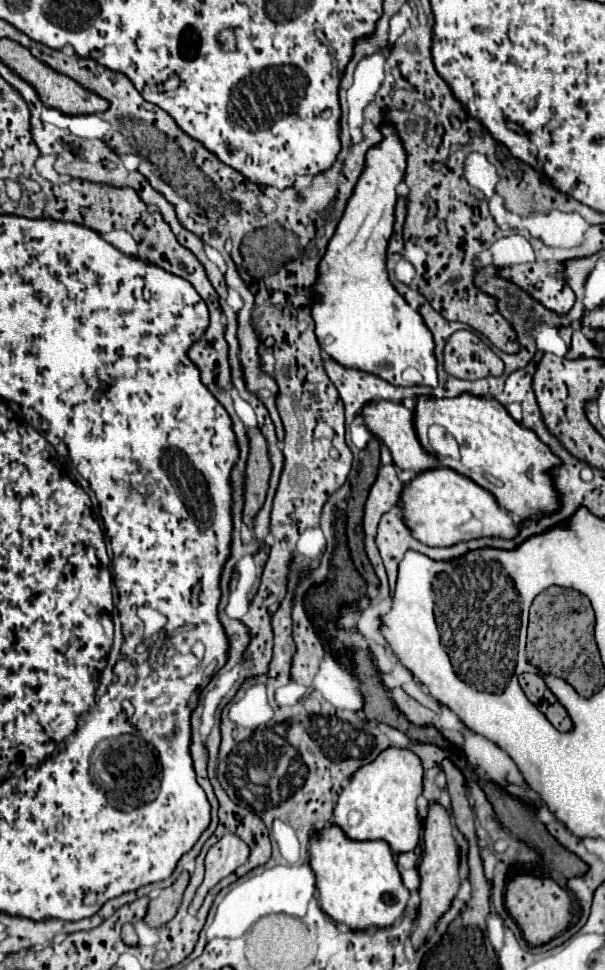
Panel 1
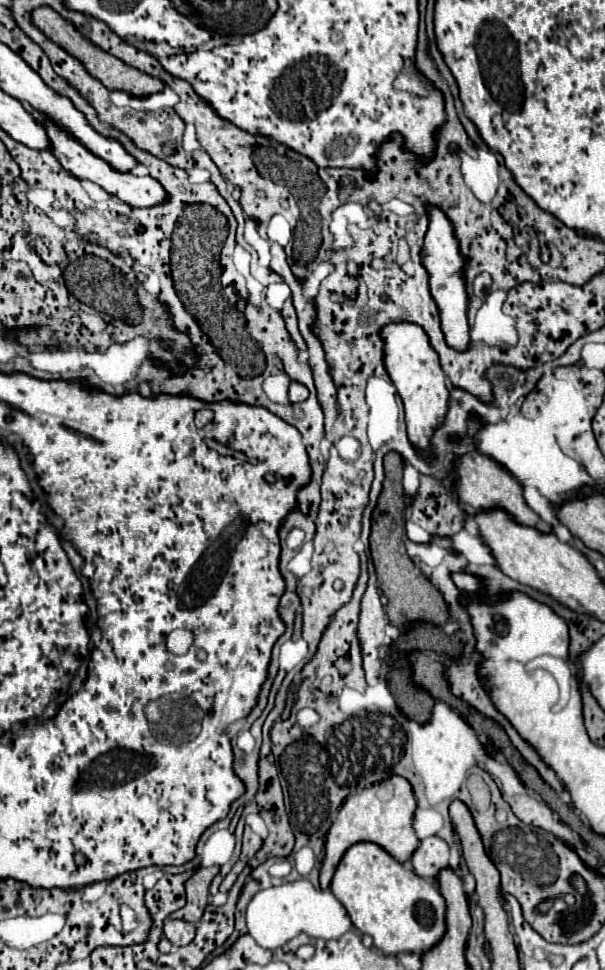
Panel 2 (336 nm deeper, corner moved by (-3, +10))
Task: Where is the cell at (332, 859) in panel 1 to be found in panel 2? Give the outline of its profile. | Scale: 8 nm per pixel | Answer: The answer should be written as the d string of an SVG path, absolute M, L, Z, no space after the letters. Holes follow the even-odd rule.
M356 842L344 852L330 890L346 908L352 924L368 934L384 954L426 952L444 936L446 904L440 892L374 842Z

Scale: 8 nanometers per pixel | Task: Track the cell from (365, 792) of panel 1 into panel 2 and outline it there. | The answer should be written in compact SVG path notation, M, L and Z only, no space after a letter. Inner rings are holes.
M390 776L384 782L378 782L372 788L362 790L360 794L348 796L326 836L326 854L320 868L320 886L324 890L328 888L342 854L356 842L374 842L382 846L386 852L390 852L398 862L408 862L418 846L416 832L412 830L414 810L416 796L412 792L412 786L406 778L400 776Z

